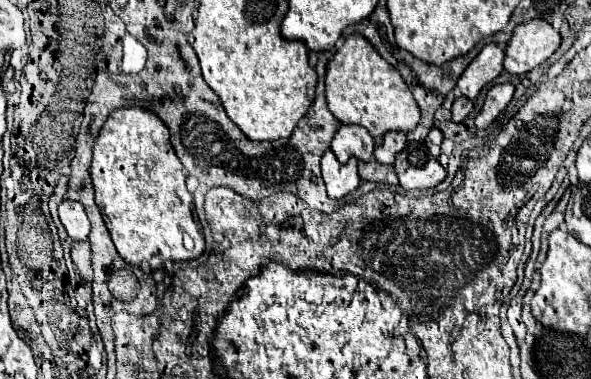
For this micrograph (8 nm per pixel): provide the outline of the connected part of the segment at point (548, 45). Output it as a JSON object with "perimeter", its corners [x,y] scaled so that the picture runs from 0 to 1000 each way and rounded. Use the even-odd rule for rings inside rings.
{"perimeter":[[[895,53],[868,79],[854,127],[851,179],[861,195],[892,195],[936,148],[949,116],[949,90],[919,53]]]}

